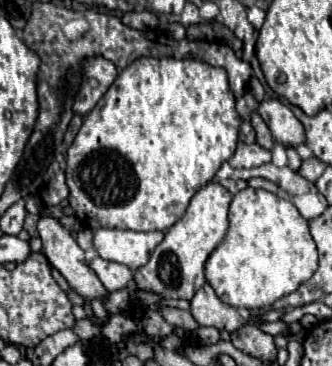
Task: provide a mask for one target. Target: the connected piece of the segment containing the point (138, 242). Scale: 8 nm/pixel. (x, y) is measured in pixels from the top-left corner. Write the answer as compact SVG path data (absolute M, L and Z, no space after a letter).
M98 228L94 232L94 250L108 262L118 262L138 270L150 258L150 252L162 242L164 232L132 232L118 228Z

